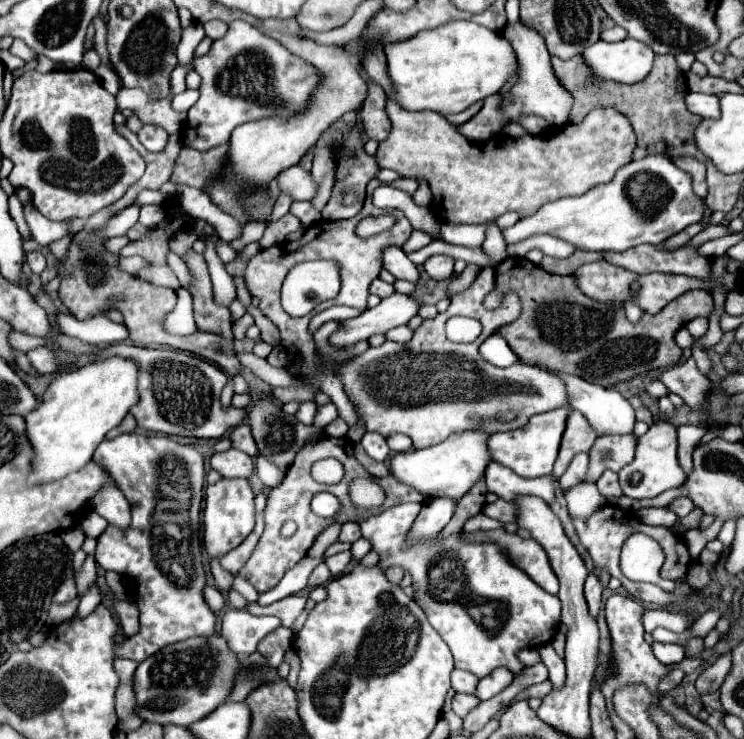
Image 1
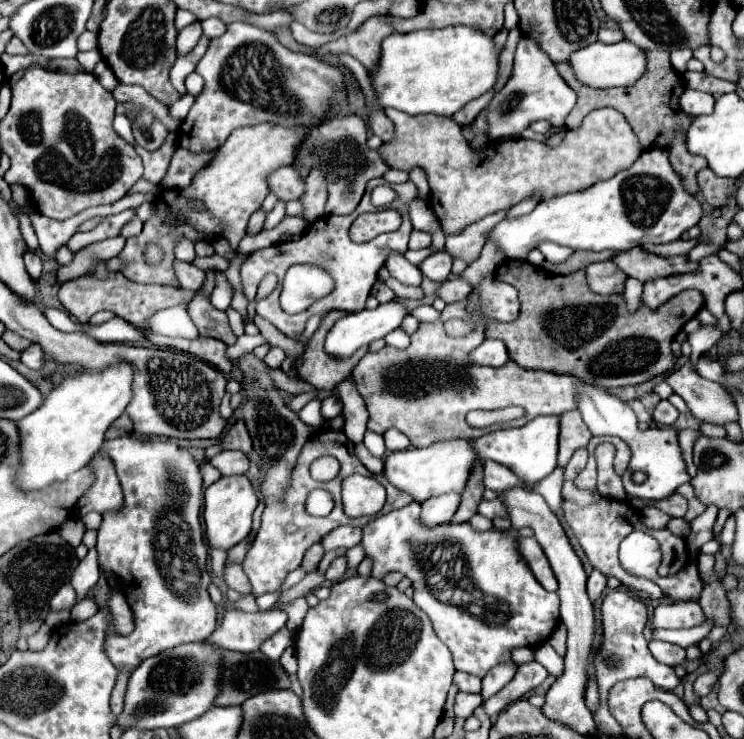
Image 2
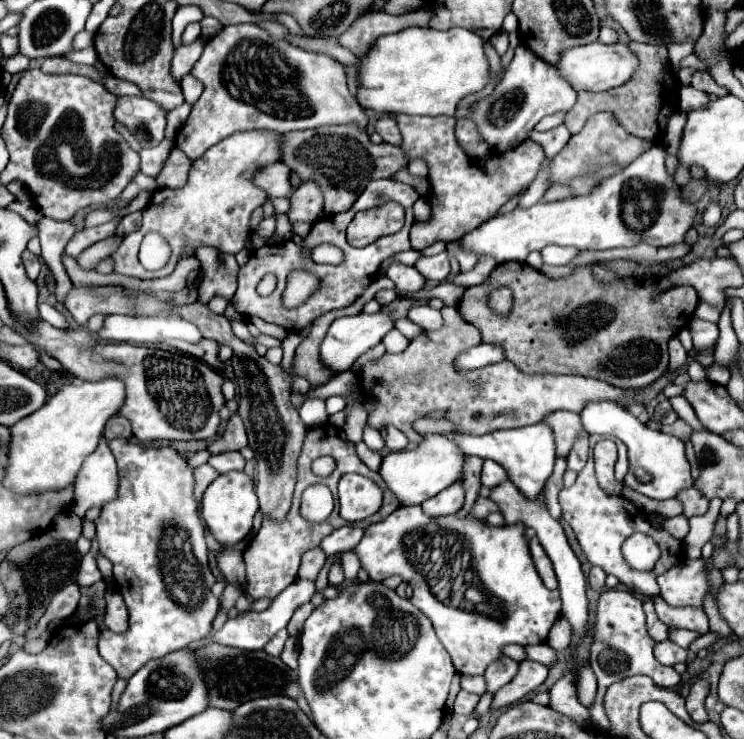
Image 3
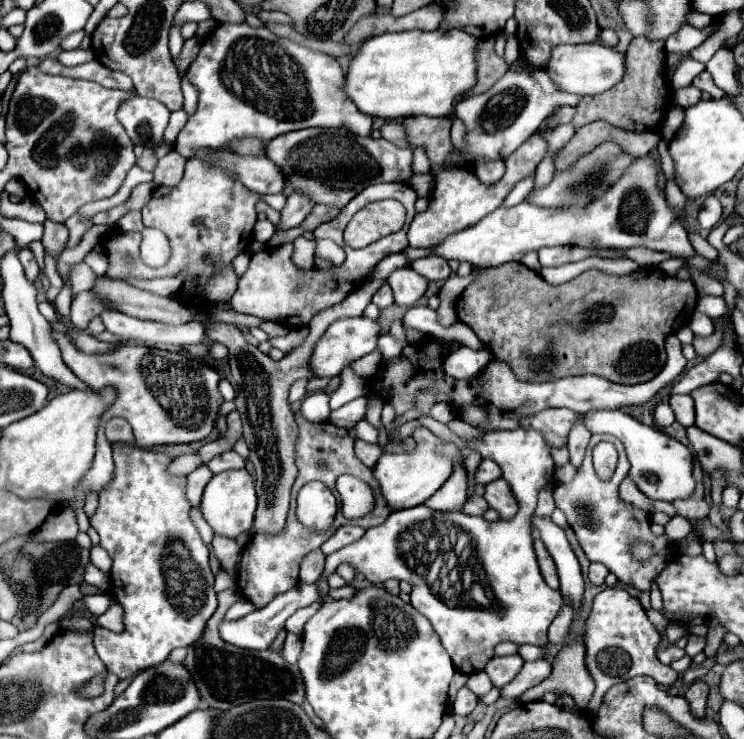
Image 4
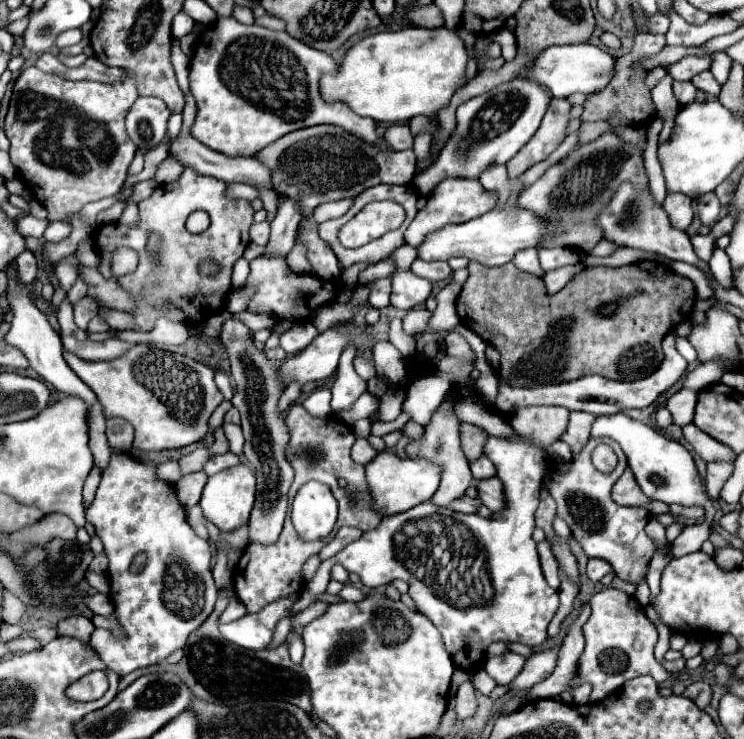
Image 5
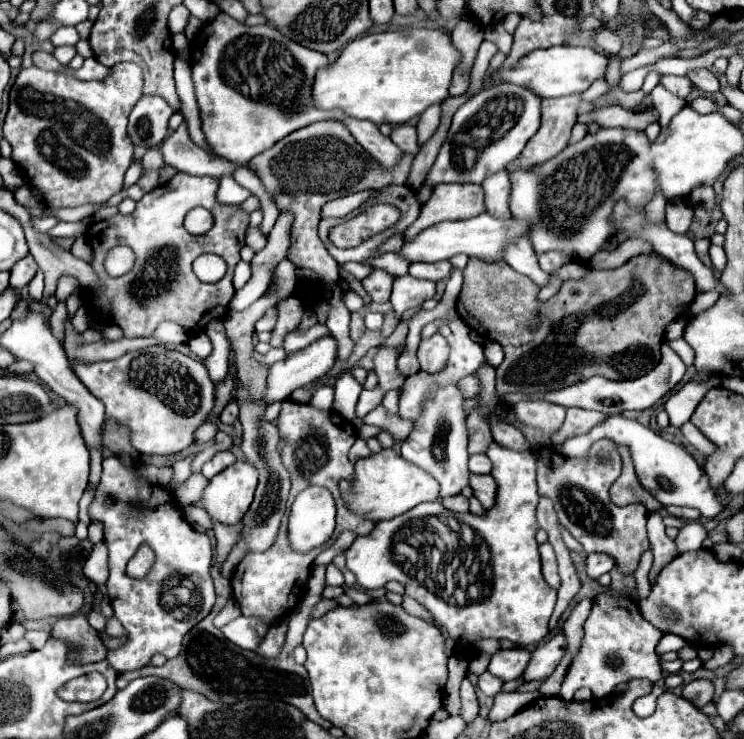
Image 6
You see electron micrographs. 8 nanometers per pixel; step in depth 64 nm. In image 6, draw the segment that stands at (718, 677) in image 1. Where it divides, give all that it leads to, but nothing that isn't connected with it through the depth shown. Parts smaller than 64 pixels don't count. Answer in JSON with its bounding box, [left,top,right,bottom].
[684,680,714,708]

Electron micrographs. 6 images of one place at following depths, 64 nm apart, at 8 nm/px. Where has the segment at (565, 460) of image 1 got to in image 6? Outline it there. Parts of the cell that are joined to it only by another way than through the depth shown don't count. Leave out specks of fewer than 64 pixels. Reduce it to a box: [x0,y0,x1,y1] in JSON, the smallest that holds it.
[514,400,566,448]

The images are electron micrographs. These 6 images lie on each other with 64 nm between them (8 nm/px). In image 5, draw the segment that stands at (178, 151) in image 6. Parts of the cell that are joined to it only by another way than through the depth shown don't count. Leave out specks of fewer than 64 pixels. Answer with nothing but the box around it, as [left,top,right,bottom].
[168,96,272,188]

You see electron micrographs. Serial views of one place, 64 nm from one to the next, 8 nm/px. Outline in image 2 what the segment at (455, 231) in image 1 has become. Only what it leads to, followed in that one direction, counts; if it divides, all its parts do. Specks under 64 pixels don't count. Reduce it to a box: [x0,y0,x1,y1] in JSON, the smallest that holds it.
[446,210,508,264]

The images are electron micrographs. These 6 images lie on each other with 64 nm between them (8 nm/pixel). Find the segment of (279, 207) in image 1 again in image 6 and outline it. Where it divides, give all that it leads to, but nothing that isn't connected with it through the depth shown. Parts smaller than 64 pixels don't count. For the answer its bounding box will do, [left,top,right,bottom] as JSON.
[246,228,266,252]

